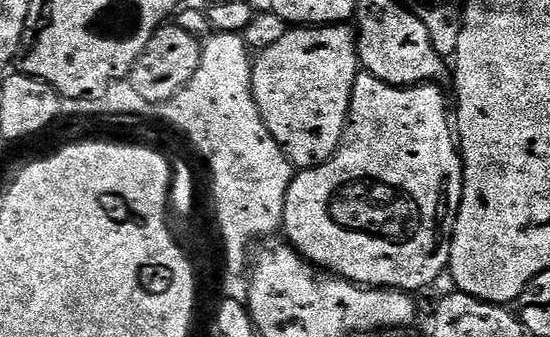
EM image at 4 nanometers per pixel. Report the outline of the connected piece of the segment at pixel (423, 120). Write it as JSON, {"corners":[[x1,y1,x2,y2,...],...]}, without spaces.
{"corners":[[361,70,355,78,355,86,349,103,349,120,345,124,345,133,337,153,327,162,314,168,300,169,294,175,291,186,287,190,285,209,283,210,284,239,308,260,309,263,342,276,352,284,360,284,367,288,395,288,402,292,417,294,420,288,428,289,435,282,439,272,448,269,449,251,453,245,453,227,461,209,463,186,465,185,465,165,461,162,458,141,455,139,455,128,451,123,451,112,445,109,445,96,436,83,414,84,407,88,396,88,393,84,375,78,371,73]]}

